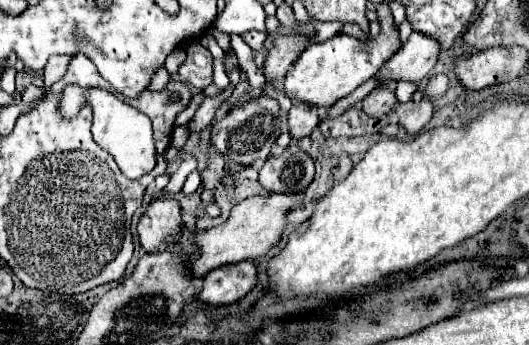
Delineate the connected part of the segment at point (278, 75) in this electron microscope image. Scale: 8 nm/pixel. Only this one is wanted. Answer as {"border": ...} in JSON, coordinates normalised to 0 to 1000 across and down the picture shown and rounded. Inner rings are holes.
{"border":[[[524,104],[497,191],[505,249],[527,249],[550,186],[577,145],[577,104]]]}

